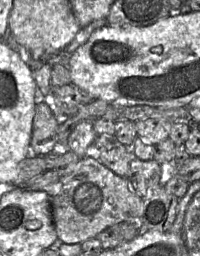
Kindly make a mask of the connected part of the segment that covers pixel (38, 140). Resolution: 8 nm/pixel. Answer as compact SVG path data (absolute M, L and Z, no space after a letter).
M45 101L36 104L28 157L45 156L57 144L59 124Z

